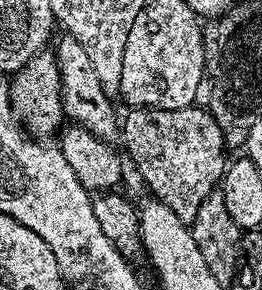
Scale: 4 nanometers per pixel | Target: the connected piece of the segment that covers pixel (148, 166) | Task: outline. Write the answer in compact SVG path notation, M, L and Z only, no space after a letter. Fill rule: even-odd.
M190 106L179 110L134 108L123 116L120 139L129 147L128 159L142 175L146 189L184 224L192 225L199 205L222 183L227 167L227 145L219 122L208 107Z

